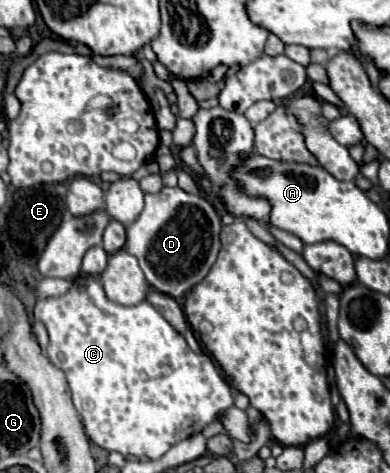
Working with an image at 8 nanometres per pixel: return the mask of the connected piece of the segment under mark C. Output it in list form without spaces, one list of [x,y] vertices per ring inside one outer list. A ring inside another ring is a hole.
[[[76,277],[66,295],[38,301],[34,317],[40,319],[50,335],[46,353],[50,361],[66,373],[72,401],[82,417],[86,435],[106,451],[118,451],[124,457],[162,457],[172,445],[202,431],[208,423],[220,419],[220,413],[232,407],[232,391],[222,371],[206,353],[194,353],[186,339],[148,303],[124,307],[110,301],[94,277]]]

